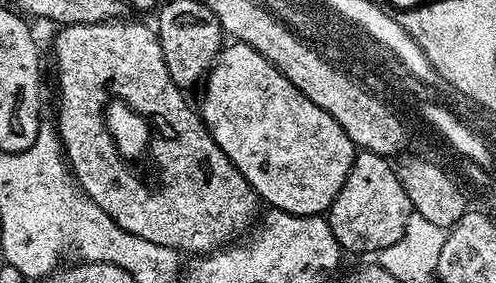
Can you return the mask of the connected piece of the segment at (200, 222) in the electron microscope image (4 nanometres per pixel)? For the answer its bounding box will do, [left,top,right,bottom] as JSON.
[54,19,260,254]

